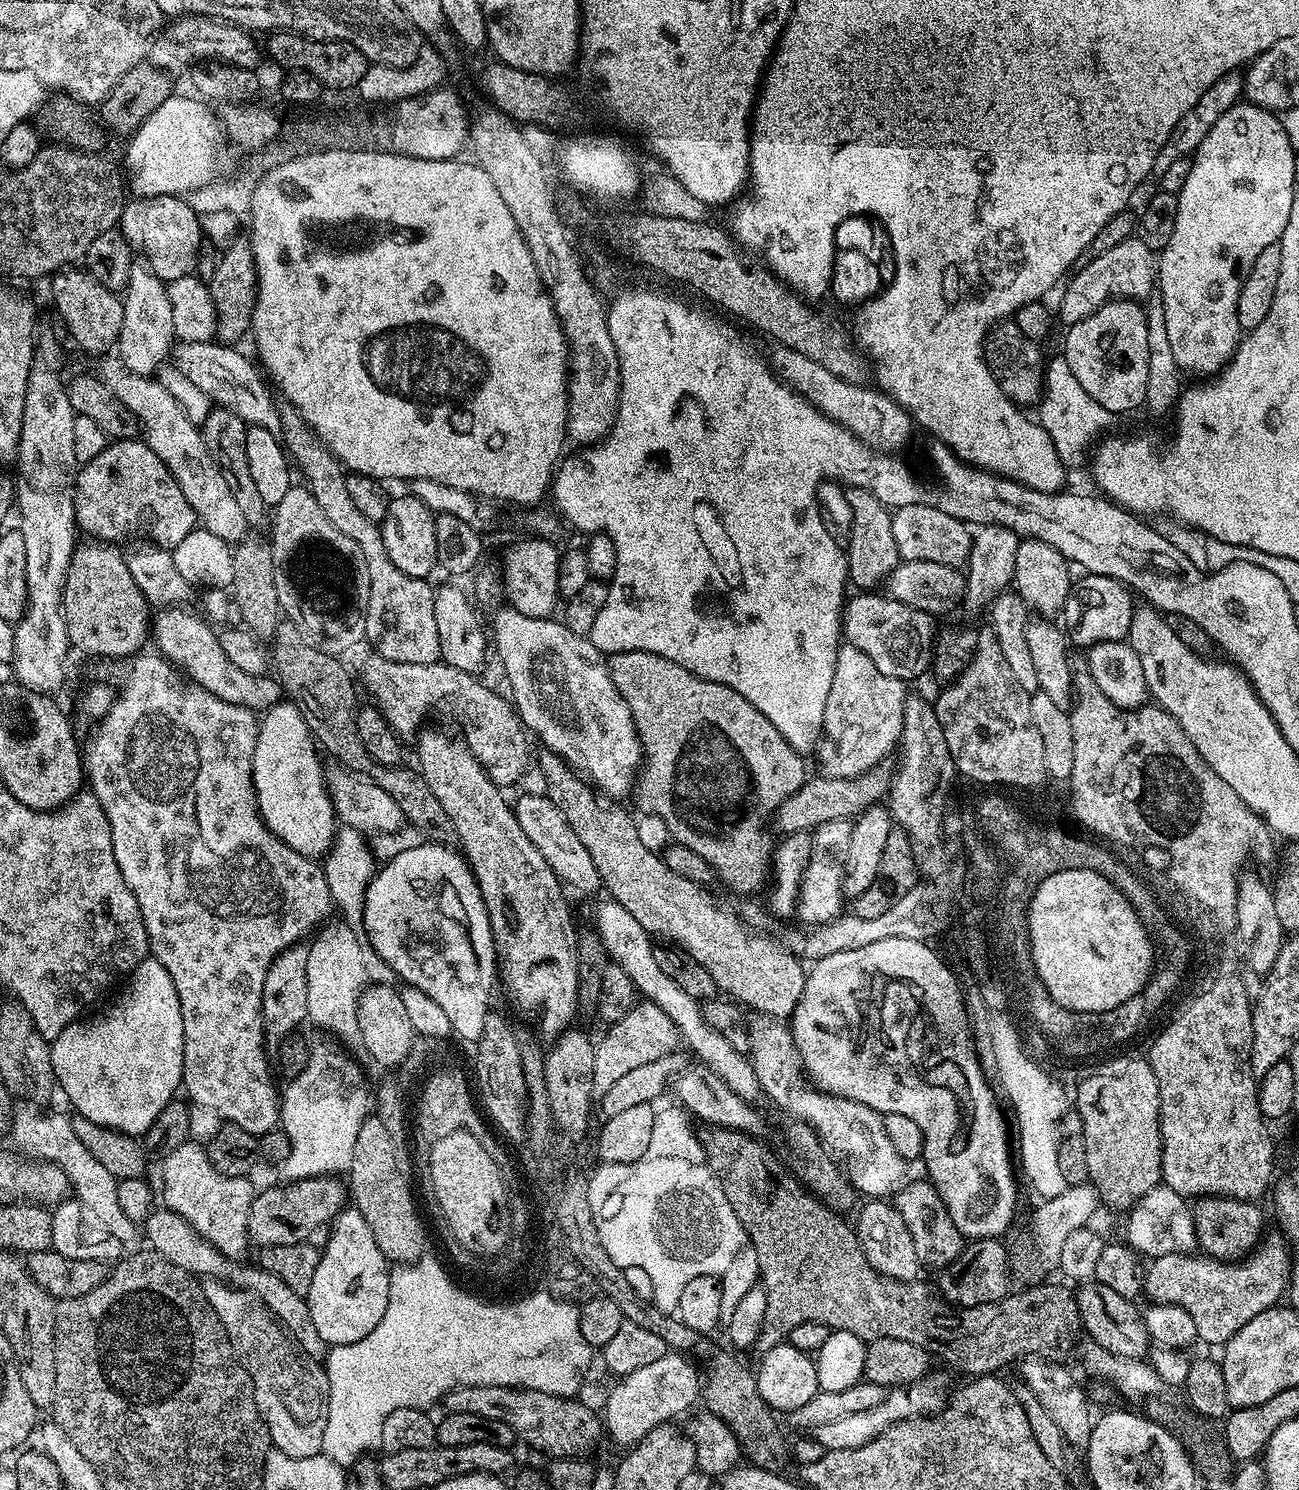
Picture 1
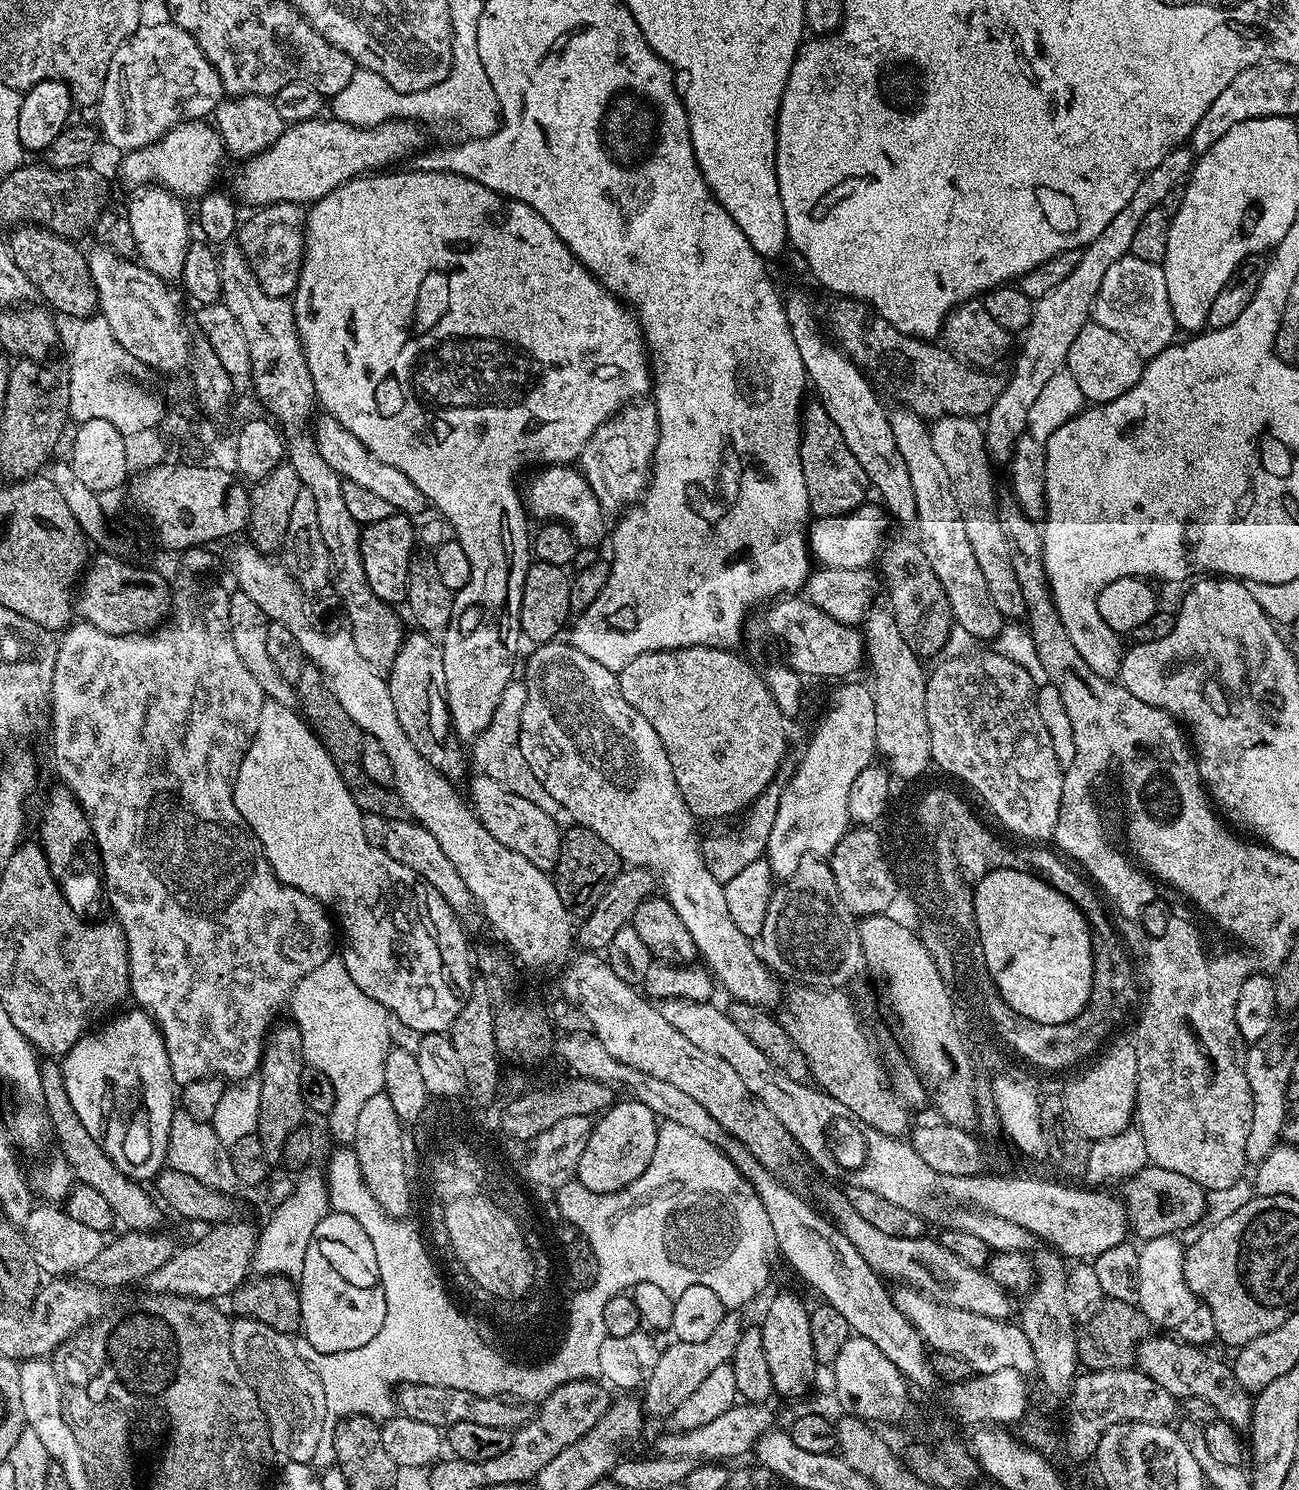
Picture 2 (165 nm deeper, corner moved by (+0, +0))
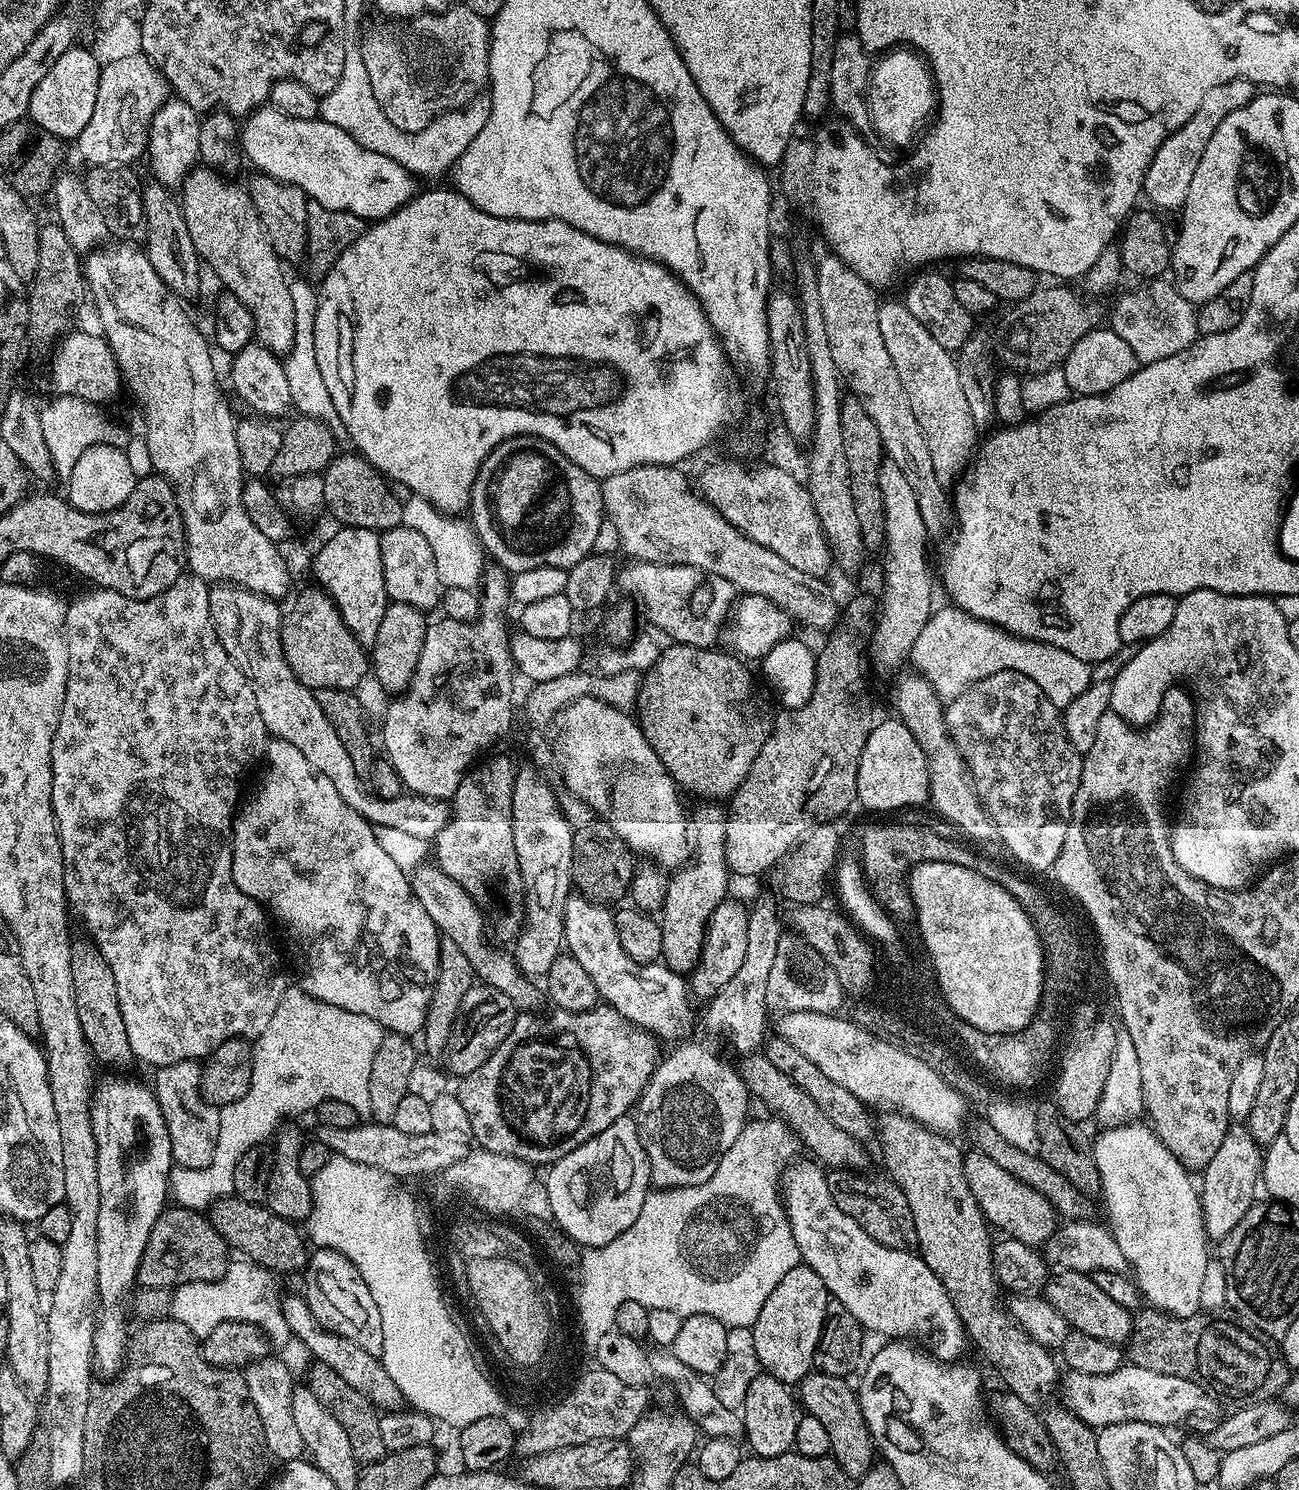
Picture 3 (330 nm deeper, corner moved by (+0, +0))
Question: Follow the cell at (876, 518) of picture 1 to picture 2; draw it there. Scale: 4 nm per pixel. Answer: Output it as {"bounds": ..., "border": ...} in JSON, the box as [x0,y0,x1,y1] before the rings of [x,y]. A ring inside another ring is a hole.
{"bounds":[800,402,869,517],"border":[[[819,402],[805,403],[802,408],[800,461],[802,478],[806,478],[808,506],[813,517],[842,516],[865,503],[864,488],[869,487],[866,474],[862,466],[858,466],[858,458],[850,454],[850,446],[846,446],[842,430],[834,426],[830,414],[826,414]]]}

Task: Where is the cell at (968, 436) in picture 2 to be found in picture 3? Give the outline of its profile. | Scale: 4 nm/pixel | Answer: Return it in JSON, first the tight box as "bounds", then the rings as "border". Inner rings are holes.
{"bounds":[878,299,978,482],"border":[[[899,299],[884,300],[878,310],[878,326],[882,326],[882,342],[886,342],[886,350],[890,350],[890,358],[894,358],[894,370],[898,370],[898,378],[902,381],[902,390],[906,390],[906,398],[910,402],[910,410],[914,410],[914,418],[918,418],[918,426],[928,443],[930,462],[934,462],[934,474],[942,482],[955,481],[969,467],[978,444],[978,430],[974,426],[974,417],[970,415],[970,405],[966,402],[966,394],[962,390],[962,382],[958,382],[957,357],[942,346],[910,314],[910,310]]]}

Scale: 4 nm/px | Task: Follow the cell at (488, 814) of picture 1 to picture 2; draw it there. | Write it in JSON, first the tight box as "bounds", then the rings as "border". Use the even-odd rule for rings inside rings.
{"bounds":[386,631,466,782],"border":[[[409,631],[405,635],[404,645],[387,669],[386,679],[394,711],[398,713],[398,722],[402,722],[406,738],[414,742],[414,750],[418,750],[418,754],[422,754],[422,758],[426,758],[426,762],[430,762],[430,766],[434,766],[443,776],[456,782],[464,772],[466,748],[452,729],[452,719],[448,713],[448,699],[444,689],[446,670],[442,670],[443,653],[443,647],[428,633]]]}

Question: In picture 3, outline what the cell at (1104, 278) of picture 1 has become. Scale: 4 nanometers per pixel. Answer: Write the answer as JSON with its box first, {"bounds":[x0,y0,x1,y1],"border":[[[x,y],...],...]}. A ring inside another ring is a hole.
{"bounds":[1110,278,1198,364],"border":[[[1152,278],[1141,284],[1144,285],[1134,289],[1133,292],[1126,293],[1113,310],[1111,308],[1110,327],[1113,332],[1118,334],[1118,338],[1122,338],[1122,342],[1126,342],[1126,346],[1130,346],[1130,350],[1134,350],[1140,364],[1149,364],[1150,362],[1158,362],[1162,358],[1170,358],[1170,354],[1178,354],[1182,350],[1186,350],[1198,339],[1196,308],[1189,300],[1182,298],[1178,289],[1167,279]]]}

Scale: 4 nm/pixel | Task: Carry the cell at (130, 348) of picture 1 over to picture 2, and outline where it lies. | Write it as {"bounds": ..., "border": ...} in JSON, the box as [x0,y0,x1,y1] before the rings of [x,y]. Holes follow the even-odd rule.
{"bounds":[126,186,190,282],"border":[[[145,186],[135,193],[136,196],[126,205],[130,218],[130,230],[134,234],[136,256],[154,274],[165,282],[183,277],[184,263],[190,237],[188,237],[188,212],[184,209],[185,201],[167,188]]]}

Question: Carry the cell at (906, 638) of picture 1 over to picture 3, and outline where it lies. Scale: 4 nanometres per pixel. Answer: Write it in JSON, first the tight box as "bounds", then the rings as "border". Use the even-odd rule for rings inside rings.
{"bounds":[616,560,738,648],"border":[[[638,560],[635,562],[628,562],[628,565],[621,567],[616,574],[616,588],[619,591],[624,591],[628,596],[636,596],[636,600],[634,599],[634,604],[637,609],[640,608],[644,611],[644,616],[649,620],[650,623],[653,624],[654,627],[657,628],[660,632],[665,632],[669,637],[667,638],[669,641],[675,642],[677,644],[689,644],[690,646],[694,646],[695,648],[710,648],[713,647],[717,642],[716,639],[721,639],[722,629],[725,627],[726,621],[729,619],[730,613],[734,607],[734,601],[737,599],[738,593],[736,587],[733,586],[730,582],[726,582],[726,578],[718,578],[718,574],[710,574],[709,572],[703,572],[702,570],[698,570],[697,568],[691,568],[690,566],[686,566],[685,564],[651,564],[650,562],[646,562],[645,560]]]}

